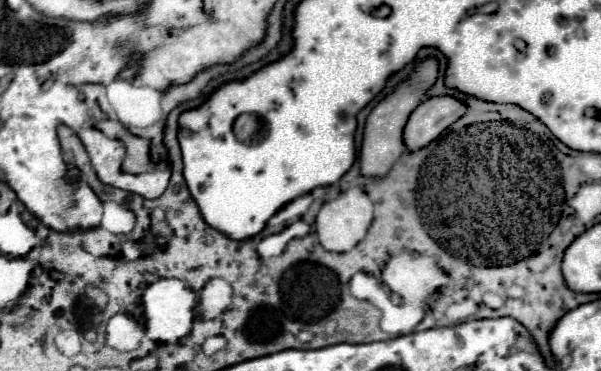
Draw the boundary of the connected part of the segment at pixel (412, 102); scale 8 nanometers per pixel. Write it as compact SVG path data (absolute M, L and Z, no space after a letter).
M426 59L422 61L416 69L414 75L400 83L392 95L388 95L384 101L380 101L368 115L366 119L366 127L364 127L364 141L362 141L362 149L360 149L360 171L364 177L370 179L378 179L378 177L386 177L388 171L392 169L392 165L398 161L398 157L406 151L404 141L402 141L402 129L408 121L408 115L414 111L414 107L422 101L422 95L432 87L432 83L438 77L438 63L434 59Z

